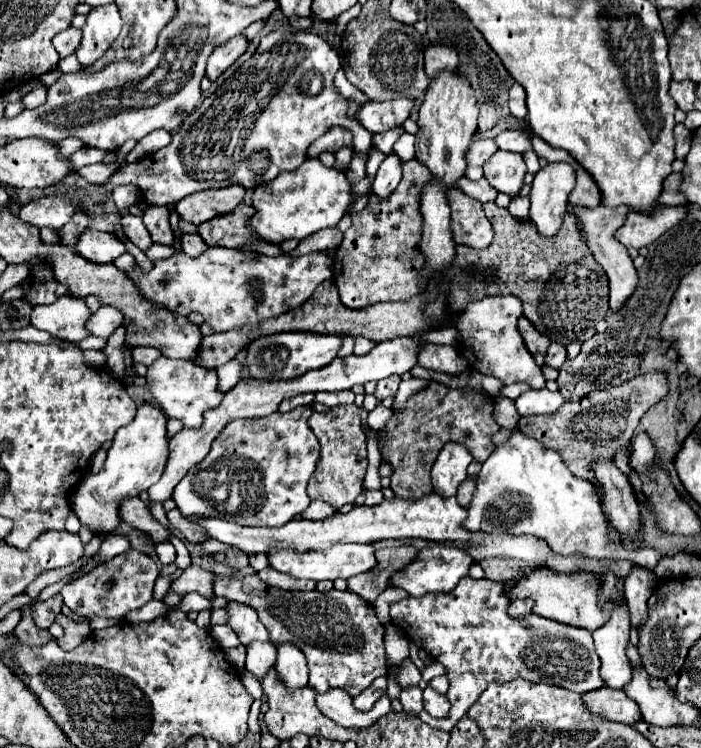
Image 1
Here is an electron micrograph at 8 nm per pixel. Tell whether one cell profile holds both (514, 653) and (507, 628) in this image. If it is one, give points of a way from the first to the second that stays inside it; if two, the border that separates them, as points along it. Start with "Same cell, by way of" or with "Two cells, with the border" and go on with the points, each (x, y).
Same cell, by way of (511, 652)

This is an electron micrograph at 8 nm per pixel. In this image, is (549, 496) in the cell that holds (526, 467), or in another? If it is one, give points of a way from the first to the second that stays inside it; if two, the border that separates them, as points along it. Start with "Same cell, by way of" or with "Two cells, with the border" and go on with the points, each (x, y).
Same cell, by way of (537, 482)

